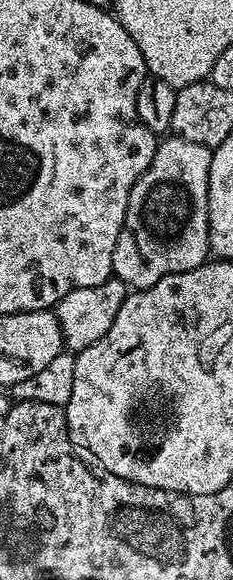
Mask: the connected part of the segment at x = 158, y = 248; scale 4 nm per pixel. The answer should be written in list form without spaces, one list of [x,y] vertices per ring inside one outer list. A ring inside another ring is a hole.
[[[175,135],[165,136],[157,144],[150,167],[146,167],[146,171],[130,191],[126,219],[114,247],[112,271],[119,281],[133,290],[149,289],[154,287],[154,283],[158,283],[158,279],[166,279],[166,275],[197,269],[209,260],[208,184],[211,158],[212,150],[202,143],[190,143],[190,139]]]

